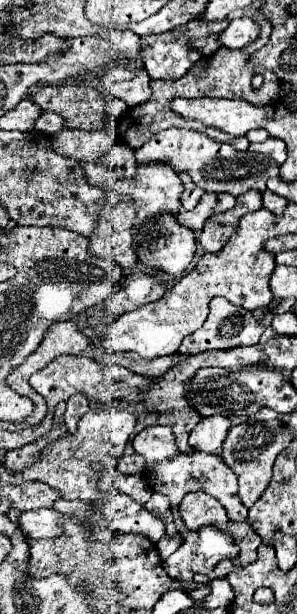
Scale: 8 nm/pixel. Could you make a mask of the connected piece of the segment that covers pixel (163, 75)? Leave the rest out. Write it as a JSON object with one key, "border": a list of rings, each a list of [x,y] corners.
{"border":[[[196,19],[180,26],[180,28],[176,28],[176,30],[168,30],[164,34],[140,36],[140,46],[144,46],[144,50],[142,50],[144,68],[148,70],[150,78],[156,78],[156,80],[176,80],[176,78],[182,78],[200,60],[200,56],[190,50],[190,40],[209,36],[213,33],[221,33],[228,25],[229,21],[227,19],[216,22]]]}

